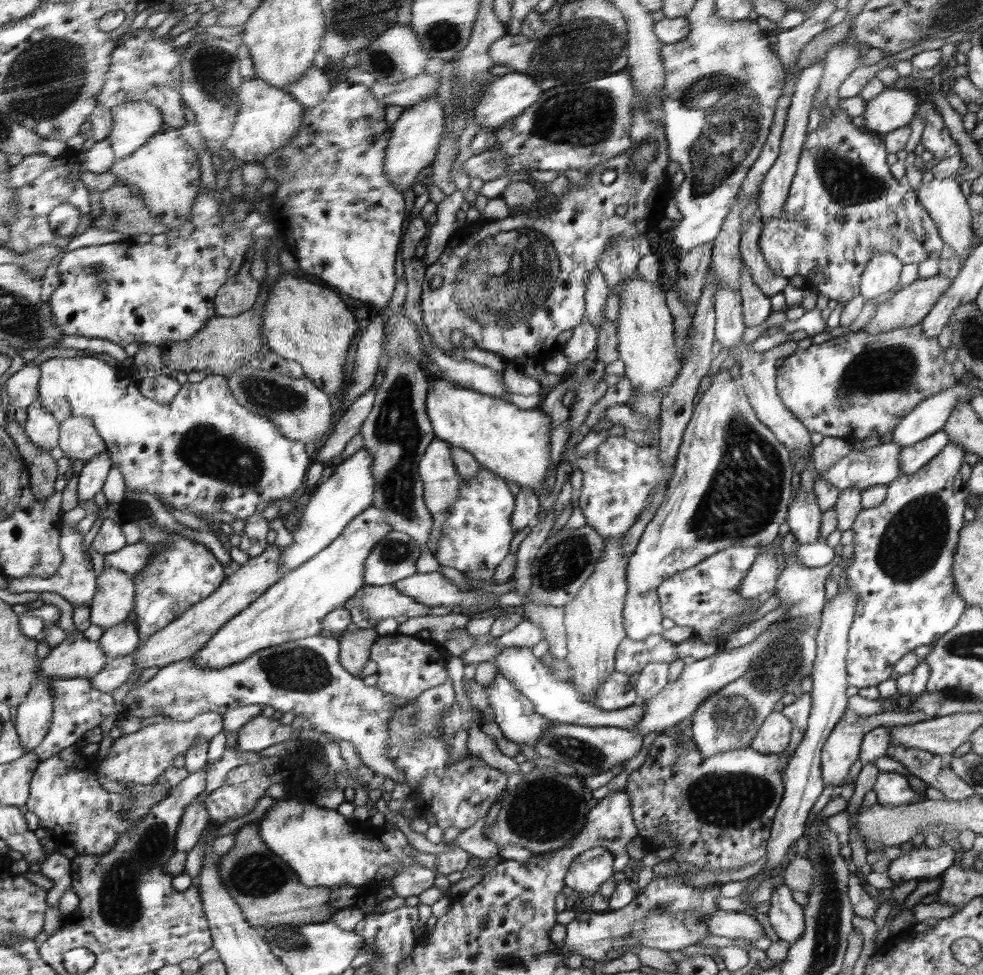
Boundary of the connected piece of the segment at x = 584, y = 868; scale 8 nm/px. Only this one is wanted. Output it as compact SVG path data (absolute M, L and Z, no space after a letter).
M604 847L585 850L571 863L567 874L567 886L574 889L581 900L594 895L599 887L613 877L614 857Z

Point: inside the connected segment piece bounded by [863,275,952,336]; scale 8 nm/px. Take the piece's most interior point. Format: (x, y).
(907, 308)

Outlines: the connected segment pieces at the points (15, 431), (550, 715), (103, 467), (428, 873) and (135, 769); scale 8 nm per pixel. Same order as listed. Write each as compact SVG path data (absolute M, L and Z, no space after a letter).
M11 414L7 421L5 429L14 437L15 444L30 470L32 494L40 499L48 498L54 494L54 482L58 476L56 460L48 454L48 451L32 443L27 430L22 428Z
M516 646L504 648L496 654L496 658L493 660L496 668L500 669L500 673L508 677L508 680L511 680L515 687L532 701L534 710L553 722L587 727L616 727L636 730L640 717L644 715L644 707L646 706L640 702L623 709L604 710L592 703L578 699L578 691L574 688L574 684L554 678L550 674L550 668L532 653L531 648L526 646L524 648L516 648Z
M108 453L96 455L84 463L78 475L78 502L94 498L96 493L103 489L108 471L113 464Z
M416 864L396 871L392 878L391 887L402 901L410 896L418 897L422 892L431 888L434 878L436 878L436 874L430 868Z
M204 712L187 721L170 720L142 727L138 731L114 740L102 763L93 765L98 779L107 776L118 783L150 785L156 782L172 764L172 758L185 754L196 740L209 742L223 731L223 716L219 712Z

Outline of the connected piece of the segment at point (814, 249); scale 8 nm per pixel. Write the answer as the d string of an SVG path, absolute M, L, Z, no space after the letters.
M832 109L832 118L828 122L820 122L820 126L807 136L800 158L798 159L797 169L791 182L791 187L784 201L784 207L780 211L778 217L766 221L762 225L762 233L760 233L760 248L765 258L768 267L774 273L786 279L793 278L794 276L802 276L806 280L808 287L814 288L820 295L825 296L831 300L835 300L839 304L846 305L850 300L856 299L862 291L862 275L866 270L867 264L870 264L872 255L878 253L892 253L898 257L903 265L916 264L920 265L928 258L938 258L942 254L942 234L938 234L935 219L928 216L927 208L916 198L916 192L912 192L912 185L904 186L902 182L890 173L890 167L886 162L888 156L886 144L881 136L870 133L864 128L856 127L852 123L852 116L846 114L844 110Z

